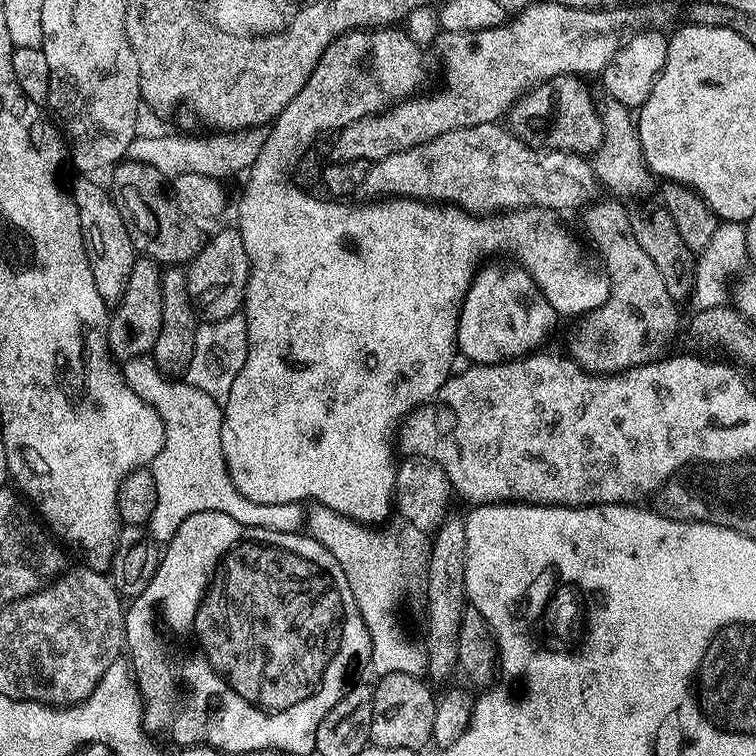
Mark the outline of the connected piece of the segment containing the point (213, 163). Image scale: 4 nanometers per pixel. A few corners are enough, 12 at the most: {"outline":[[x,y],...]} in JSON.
{"outline":[[266,124],[217,136],[144,136],[128,156],[166,178],[247,173]]}

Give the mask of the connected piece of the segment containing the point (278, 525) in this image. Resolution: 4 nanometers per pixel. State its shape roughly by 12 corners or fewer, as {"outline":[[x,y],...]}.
{"outline":[[125,361],[124,381],[162,418],[148,519],[167,542],[190,514],[300,532],[306,508],[250,502],[222,454],[221,401]]}

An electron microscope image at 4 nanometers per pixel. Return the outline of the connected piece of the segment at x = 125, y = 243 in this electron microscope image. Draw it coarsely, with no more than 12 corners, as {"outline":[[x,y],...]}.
{"outline":[[88,174],[70,195],[94,286],[119,304],[138,253],[112,193]]}

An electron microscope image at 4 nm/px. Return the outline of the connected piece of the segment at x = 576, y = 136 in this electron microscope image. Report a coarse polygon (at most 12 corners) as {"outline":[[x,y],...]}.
{"outline":[[579,76],[533,87],[521,114],[544,112],[543,147],[602,148],[604,118]]}

